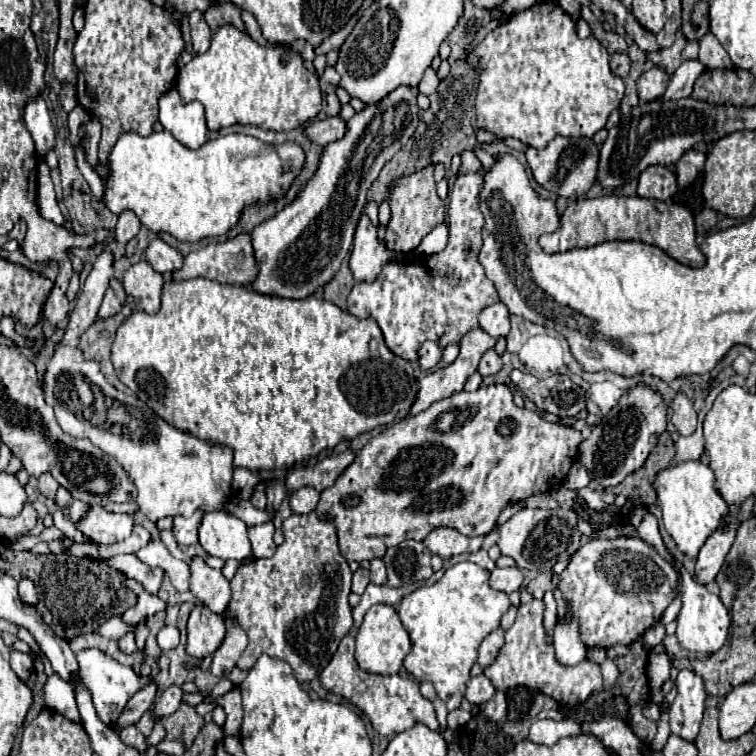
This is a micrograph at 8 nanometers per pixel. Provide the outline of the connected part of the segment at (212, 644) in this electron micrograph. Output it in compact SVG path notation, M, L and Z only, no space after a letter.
M198 604L188 620L186 652L198 660L212 656L224 640L224 618Z

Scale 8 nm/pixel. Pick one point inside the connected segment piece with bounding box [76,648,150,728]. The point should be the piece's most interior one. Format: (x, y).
(112, 684)

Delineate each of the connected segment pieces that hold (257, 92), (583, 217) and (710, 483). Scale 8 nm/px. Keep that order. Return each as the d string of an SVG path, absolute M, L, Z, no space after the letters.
M222 26L212 36L210 50L204 54L194 56L182 70L176 82L176 90L182 96L184 102L198 100L204 104L206 110L206 122L210 130L220 130L232 124L254 124L264 130L276 130L276 132L288 132L310 118L314 118L320 112L322 94L318 76L312 76L304 64L298 52L294 52L290 46L284 48L266 48L254 42L246 32L240 32L234 26Z
M640 196L584 198L576 204L570 204L560 222L562 228L558 232L540 236L540 246L548 254L566 252L572 248L588 248L608 240L638 240L662 248L668 256L690 268L702 268L706 264L706 258L696 244L692 212L686 206L678 206L674 202L660 202Z
M698 460L672 464L670 468L658 472L654 488L658 492L658 506L662 508L666 532L674 538L678 550L694 560L708 536L720 528L726 528L724 518L728 514L728 502L714 486L714 472L708 464Z

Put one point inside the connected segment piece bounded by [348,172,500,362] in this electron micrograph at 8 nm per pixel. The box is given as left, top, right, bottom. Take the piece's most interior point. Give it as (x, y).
(438, 297)

